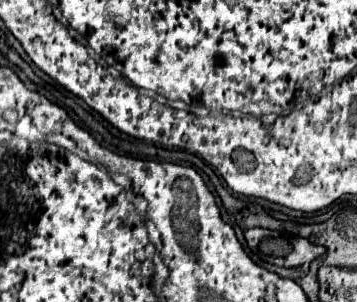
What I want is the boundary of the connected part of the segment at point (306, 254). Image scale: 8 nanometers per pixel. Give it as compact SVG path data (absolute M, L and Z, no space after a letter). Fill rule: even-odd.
M294 238L294 250L284 258L284 266L300 266L300 264L310 264L312 260L320 258L326 254L326 248L312 244L306 238Z

